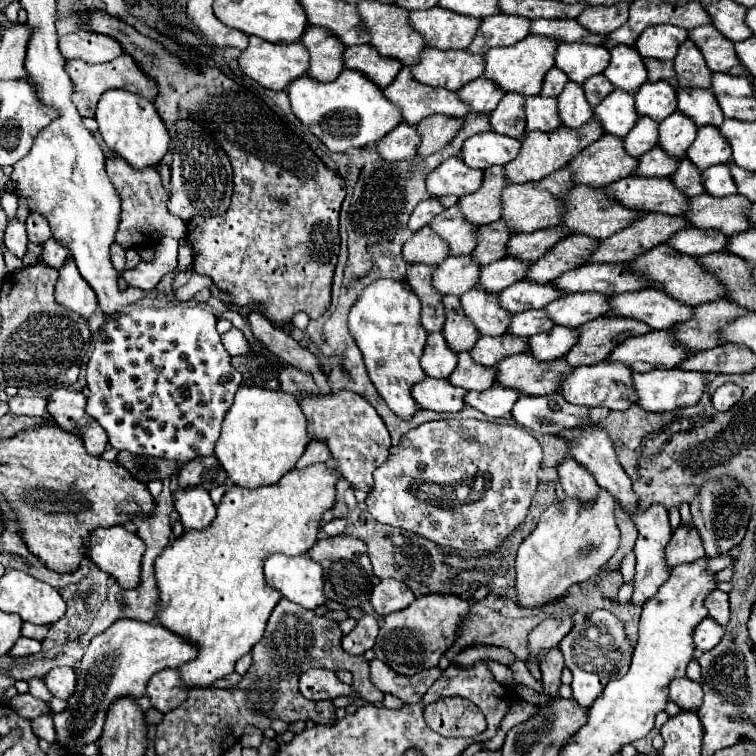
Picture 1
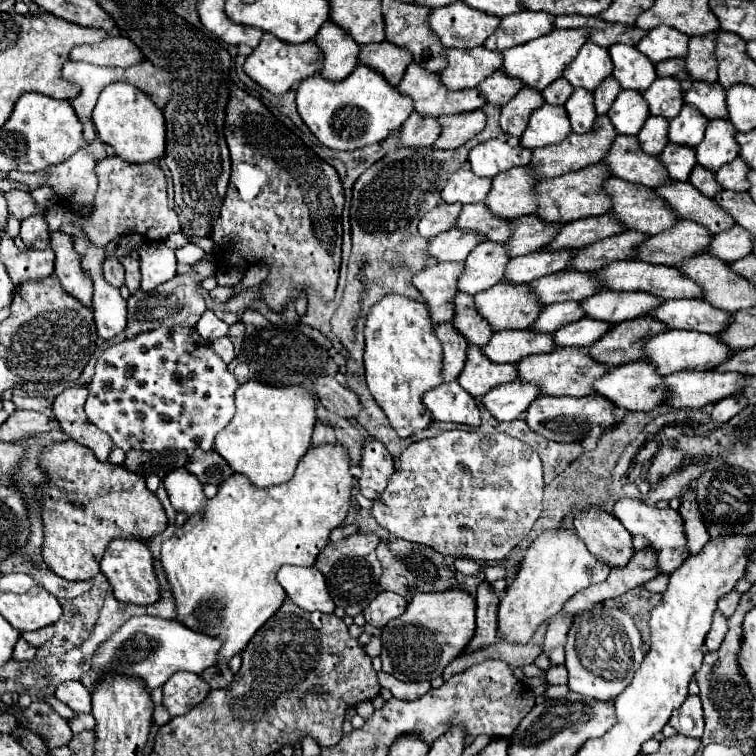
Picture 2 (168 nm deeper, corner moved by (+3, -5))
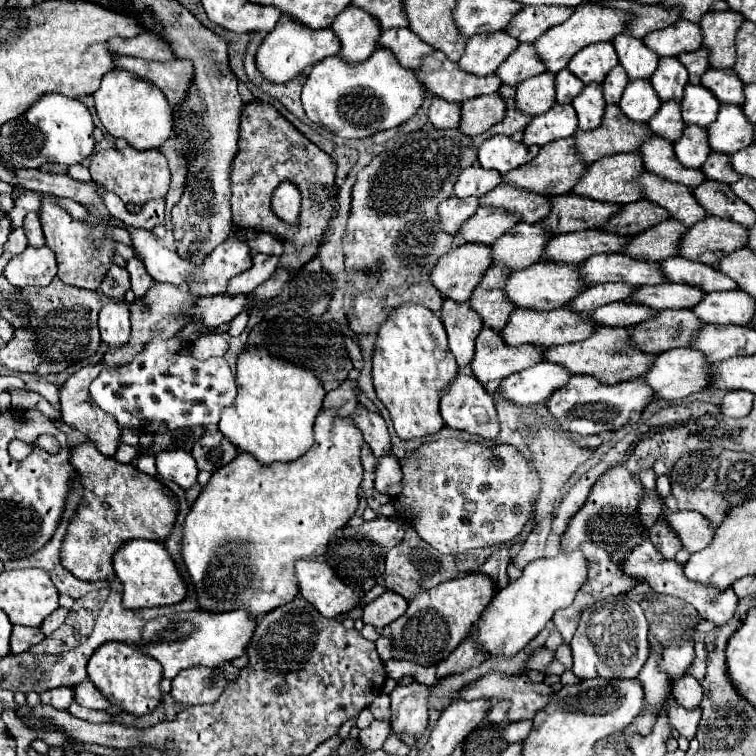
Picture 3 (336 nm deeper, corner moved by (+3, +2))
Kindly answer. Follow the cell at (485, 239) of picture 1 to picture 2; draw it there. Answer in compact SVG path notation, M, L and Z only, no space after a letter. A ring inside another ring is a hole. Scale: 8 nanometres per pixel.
M535 215L517 217L513 221L513 235L507 241L509 257L543 249L543 245L547 245L547 241L551 241L551 237L555 237L561 227L563 225L543 225L543 221L539 221Z

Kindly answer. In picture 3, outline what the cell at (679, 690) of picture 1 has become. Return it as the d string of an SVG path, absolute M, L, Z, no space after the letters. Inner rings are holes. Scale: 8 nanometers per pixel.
M671 702L671 704L669 704L667 718L669 718L671 726L673 726L681 736L685 736L687 740L693 740L697 728L699 728L699 720L701 720L701 708L687 710L687 708L683 708L681 704Z

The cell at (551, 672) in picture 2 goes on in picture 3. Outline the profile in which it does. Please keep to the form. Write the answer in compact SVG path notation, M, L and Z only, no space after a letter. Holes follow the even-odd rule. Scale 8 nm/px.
M561 644L555 652L555 658L565 666L565 670L571 670L571 648L569 648L569 644Z

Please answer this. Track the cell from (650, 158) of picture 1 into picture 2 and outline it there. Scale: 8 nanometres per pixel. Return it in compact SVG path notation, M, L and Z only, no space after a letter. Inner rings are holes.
M669 143L659 157L675 181L689 181L689 173L697 165L695 149L687 149L687 145Z

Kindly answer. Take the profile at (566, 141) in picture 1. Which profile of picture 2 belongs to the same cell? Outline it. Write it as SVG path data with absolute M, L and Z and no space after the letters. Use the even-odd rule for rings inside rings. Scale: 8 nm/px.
M599 115L595 119L595 125L597 125L597 131L589 131L589 133L583 133L583 135L571 133L571 135L567 135L565 141L557 143L557 145L535 149L531 165L535 167L539 177L541 179L559 177L559 175L565 175L565 173L571 173L571 171L579 171L579 169L583 169L587 165L603 161L607 149L611 149L611 141L615 141L617 133L615 133L615 127L611 125L611 119L607 115Z

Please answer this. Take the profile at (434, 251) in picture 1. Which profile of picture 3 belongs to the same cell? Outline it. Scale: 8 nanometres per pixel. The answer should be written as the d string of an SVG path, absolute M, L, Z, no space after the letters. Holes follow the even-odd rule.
M477 208L477 212L459 228L455 238L465 244L491 244L511 226L515 226L515 218L511 218L511 214L503 214L503 210Z

